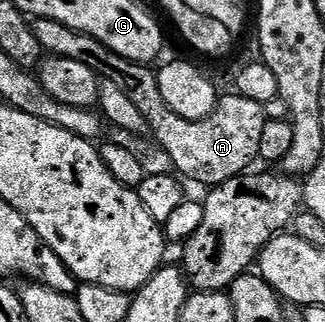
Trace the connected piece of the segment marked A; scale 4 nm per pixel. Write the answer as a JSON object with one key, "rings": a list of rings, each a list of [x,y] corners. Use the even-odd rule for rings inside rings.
{"rings":[[[55,19],[34,20],[32,27],[35,39],[39,39],[42,50],[48,56],[75,59],[75,63],[84,63],[91,67],[91,71],[95,71],[101,81],[115,83],[125,92],[127,99],[131,99],[131,103],[139,107],[148,132],[153,132],[154,139],[161,144],[162,151],[174,165],[172,168],[182,178],[190,177],[205,185],[204,187],[222,185],[242,176],[252,166],[249,164],[258,160],[259,138],[263,135],[266,119],[265,106],[255,103],[255,99],[247,99],[233,91],[230,92],[230,97],[222,96],[218,100],[207,119],[183,119],[175,115],[175,111],[171,111],[167,103],[163,103],[163,95],[159,95],[157,74],[148,64],[123,59],[123,55],[115,55],[115,51],[99,43],[99,39],[75,31],[63,23],[55,23]]]}

